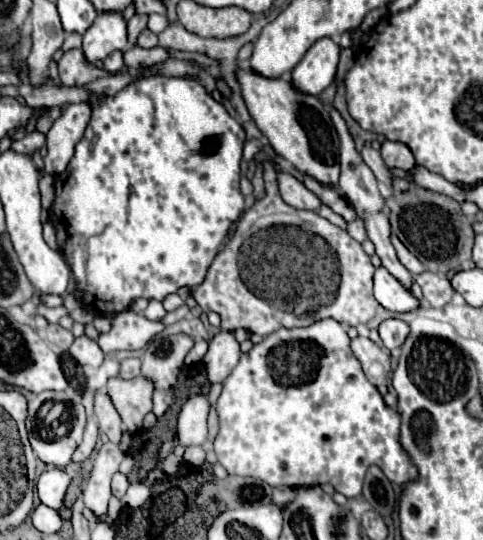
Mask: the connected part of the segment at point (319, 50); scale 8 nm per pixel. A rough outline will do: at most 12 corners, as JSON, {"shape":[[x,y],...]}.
{"shape":[[317,40],[293,68],[293,84],[319,96],[335,80],[341,46]]}

